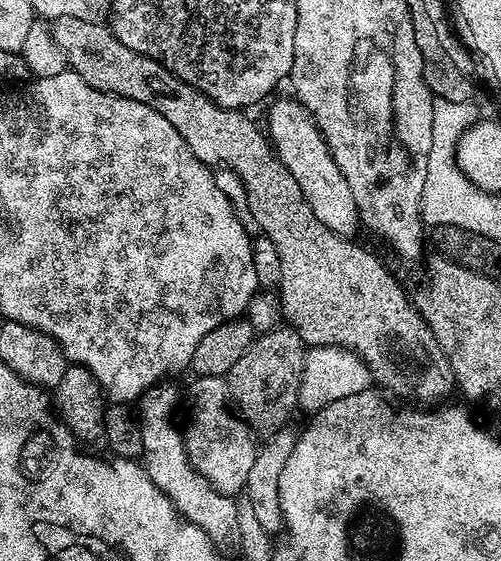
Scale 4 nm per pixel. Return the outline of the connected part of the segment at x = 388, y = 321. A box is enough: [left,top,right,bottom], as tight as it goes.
[50,17,455,405]

